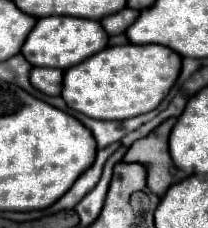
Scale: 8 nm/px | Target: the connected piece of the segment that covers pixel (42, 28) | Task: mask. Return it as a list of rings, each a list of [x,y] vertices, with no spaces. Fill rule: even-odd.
[[[46,16],[38,20],[32,32],[28,34],[22,46],[22,56],[26,56],[26,60],[32,66],[48,66],[48,68],[66,70],[90,58],[92,54],[104,50],[106,44],[108,44],[108,34],[96,20],[74,18],[74,16]]]

